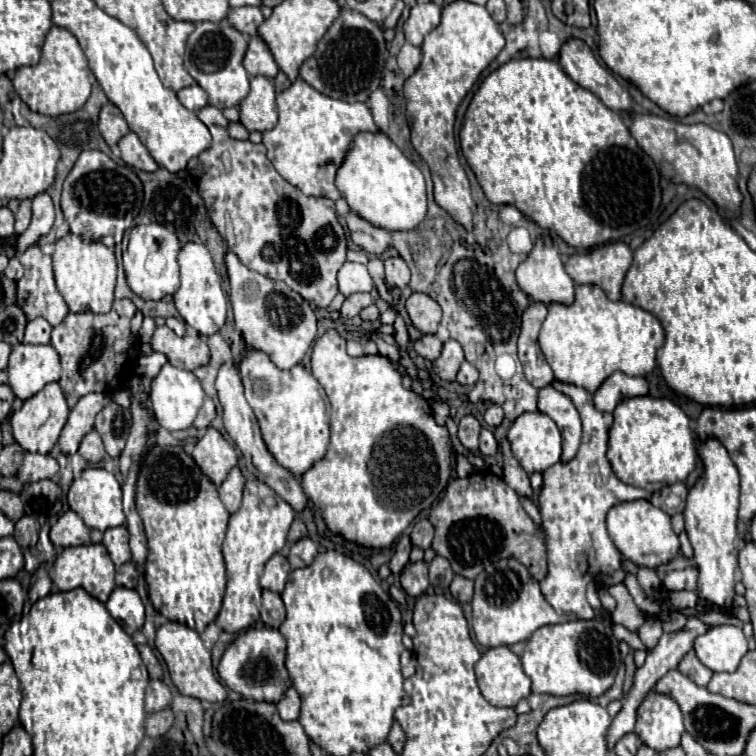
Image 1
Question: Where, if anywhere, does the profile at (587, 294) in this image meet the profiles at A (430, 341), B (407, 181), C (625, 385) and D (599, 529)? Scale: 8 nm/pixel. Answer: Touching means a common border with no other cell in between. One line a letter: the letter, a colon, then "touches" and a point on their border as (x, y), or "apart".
A: apart
B: apart
C: touches (613, 373)
D: touches (574, 385)

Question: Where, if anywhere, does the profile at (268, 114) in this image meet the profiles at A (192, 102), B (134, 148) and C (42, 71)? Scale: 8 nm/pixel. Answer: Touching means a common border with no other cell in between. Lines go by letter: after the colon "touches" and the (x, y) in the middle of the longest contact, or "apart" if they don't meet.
A: apart
B: apart
C: apart

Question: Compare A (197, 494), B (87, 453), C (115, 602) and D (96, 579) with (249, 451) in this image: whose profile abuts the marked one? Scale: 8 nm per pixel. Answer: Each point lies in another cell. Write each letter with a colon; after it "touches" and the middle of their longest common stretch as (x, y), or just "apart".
A: apart
B: apart
C: apart
D: apart

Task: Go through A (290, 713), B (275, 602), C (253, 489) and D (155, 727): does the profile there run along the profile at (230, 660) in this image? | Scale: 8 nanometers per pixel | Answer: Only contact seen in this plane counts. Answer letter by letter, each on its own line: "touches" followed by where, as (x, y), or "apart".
A: touches (284, 693)
B: touches (269, 626)
C: touches (246, 629)
D: apart

